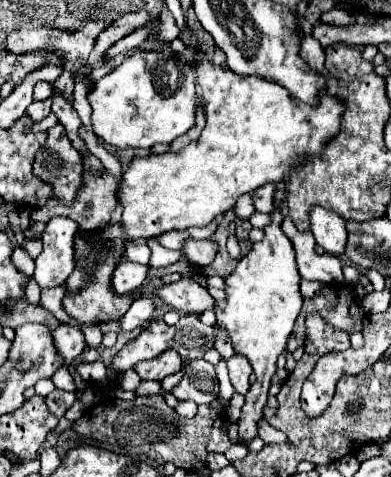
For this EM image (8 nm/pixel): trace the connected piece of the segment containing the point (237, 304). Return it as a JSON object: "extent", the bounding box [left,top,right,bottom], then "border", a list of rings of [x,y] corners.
{"extent":[214,191,302,443],"border":[[[276,191],[276,209],[272,211],[272,223],[264,229],[264,239],[258,245],[252,245],[250,253],[238,261],[234,273],[226,277],[226,301],[216,303],[214,309],[218,325],[230,333],[234,351],[246,355],[256,373],[256,383],[252,383],[246,395],[246,403],[242,407],[242,415],[238,419],[240,441],[244,443],[258,437],[258,421],[262,419],[262,411],[268,401],[270,379],[276,373],[276,359],[286,351],[286,341],[302,309],[300,275],[296,267],[294,247],[280,229],[284,217],[280,209],[282,203],[284,193]]]}

